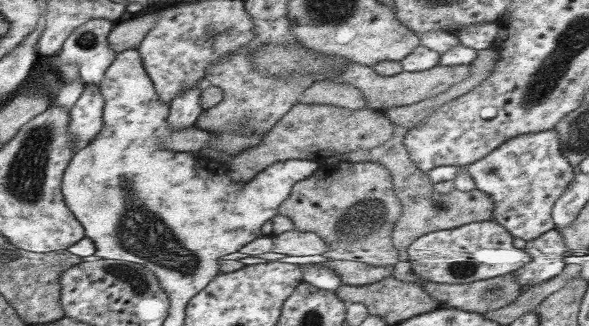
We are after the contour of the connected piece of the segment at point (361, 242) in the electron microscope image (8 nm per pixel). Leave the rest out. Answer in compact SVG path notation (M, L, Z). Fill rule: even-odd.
M341 162L341 164L331 165L329 163L321 163L321 169L313 172L309 176L307 181L299 181L295 183L291 189L289 197L281 203L278 207L279 215L289 217L295 225L297 231L314 232L321 236L323 239L331 244L329 251L324 253L324 256L329 260L355 260L363 262L372 266L394 266L400 262L400 251L396 249L396 241L393 237L393 232L396 230L397 221L400 221L400 217L403 215L403 205L393 190L393 183L391 179L391 173L387 170L387 167L377 162Z

